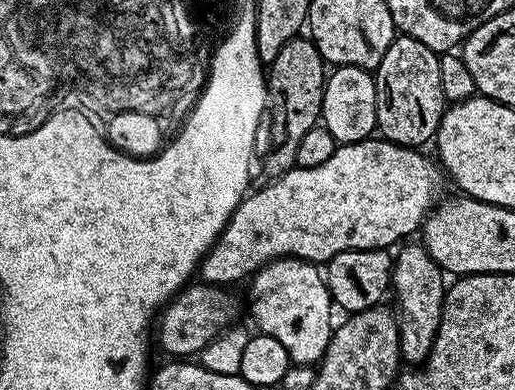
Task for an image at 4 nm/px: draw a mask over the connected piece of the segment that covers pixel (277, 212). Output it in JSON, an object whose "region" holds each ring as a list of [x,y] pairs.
{"region":[[[371,137],[362,139],[359,143],[347,143],[340,145],[332,153],[332,157],[328,157],[328,161],[324,161],[324,165],[316,165],[315,167],[299,167],[294,166],[288,173],[284,173],[279,179],[267,182],[267,187],[262,187],[259,191],[251,190],[246,198],[242,200],[240,206],[234,210],[232,217],[228,221],[228,225],[220,233],[220,237],[214,243],[214,248],[202,258],[200,275],[207,283],[215,285],[231,285],[230,283],[238,283],[249,280],[262,267],[267,267],[272,261],[277,259],[305,259],[306,262],[315,265],[325,265],[329,263],[332,257],[336,257],[336,253],[344,253],[352,249],[383,249],[393,248],[393,243],[401,244],[403,241],[409,240],[409,235],[421,228],[422,222],[426,220],[426,216],[430,214],[432,208],[439,202],[442,191],[442,179],[444,180],[444,171],[441,166],[433,158],[425,159],[421,150],[412,147],[401,147],[399,143],[391,143],[388,139],[381,137]]]}

